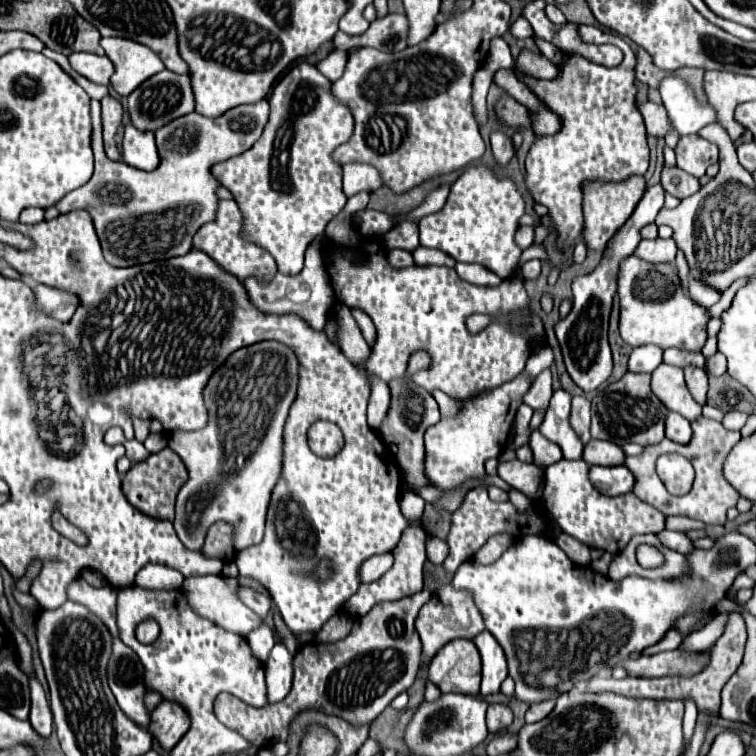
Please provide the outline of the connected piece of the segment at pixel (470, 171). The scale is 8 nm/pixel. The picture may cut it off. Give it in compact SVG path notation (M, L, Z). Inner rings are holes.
M472 165L452 185L446 207L418 223L420 245L440 249L460 263L480 263L500 279L510 279L520 267L522 249L516 245L514 235L518 219L526 213L524 209L524 197L510 177L498 177L486 165Z

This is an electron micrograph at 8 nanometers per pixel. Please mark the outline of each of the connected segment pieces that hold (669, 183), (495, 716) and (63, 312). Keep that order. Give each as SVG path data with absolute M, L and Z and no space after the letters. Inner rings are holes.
M664 165L664 169L662 169L662 187L664 187L666 193L670 193L678 199L684 199L684 197L694 195L700 189L700 183L698 183L696 177L684 173L682 169Z
M492 703L488 707L488 713L486 713L486 723L488 723L488 731L490 735L496 735L500 731L506 731L508 725L512 725L514 721L514 715L512 715L512 709L506 707L506 705L498 705L498 703Z
M36 285L34 287L34 295L38 305L54 319L58 321L68 321L76 307L80 305L80 297L76 293L70 291L62 291L56 287L48 287L48 285Z

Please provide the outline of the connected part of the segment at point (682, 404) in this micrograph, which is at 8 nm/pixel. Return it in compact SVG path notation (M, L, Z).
M662 363L652 373L652 391L660 397L660 401L670 409L686 417L688 421L696 421L702 415L702 407L696 405L690 391L686 389L684 369Z

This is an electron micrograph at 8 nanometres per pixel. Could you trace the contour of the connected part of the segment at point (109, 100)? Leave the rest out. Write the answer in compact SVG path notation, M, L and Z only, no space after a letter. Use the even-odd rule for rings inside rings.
M104 97L102 99L102 125L104 125L104 149L106 155L114 161L120 161L122 155L118 151L116 145L116 133L122 127L122 117L124 117L124 109L120 105L120 101L116 101L114 97Z

